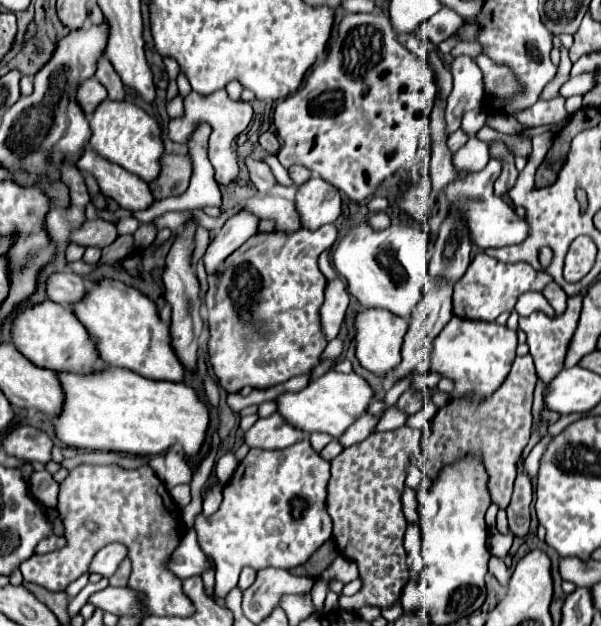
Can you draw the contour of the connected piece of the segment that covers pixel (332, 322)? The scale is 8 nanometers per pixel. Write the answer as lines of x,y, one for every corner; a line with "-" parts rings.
331,279
325,287
325,301
321,305
321,331
325,339
331,341
337,337
345,311
349,307
349,293
341,279

